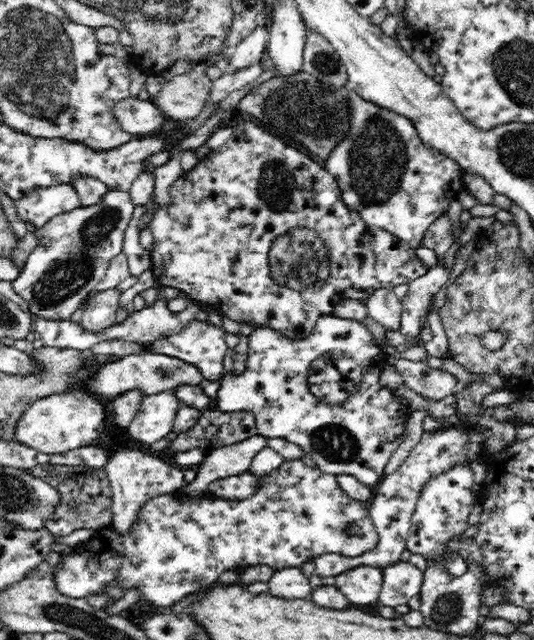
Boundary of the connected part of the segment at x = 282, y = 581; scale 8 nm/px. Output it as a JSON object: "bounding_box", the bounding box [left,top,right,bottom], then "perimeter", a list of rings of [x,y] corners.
{"bounding_box":[268,568,313,599],"perimeter":[[[278,568],[268,581],[268,591],[283,599],[309,598],[313,591],[309,578],[299,568]]]}

